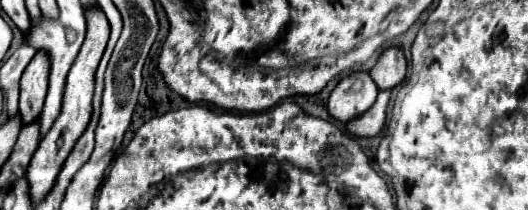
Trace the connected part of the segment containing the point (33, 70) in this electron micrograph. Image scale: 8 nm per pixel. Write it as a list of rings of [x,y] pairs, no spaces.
[[[39,49],[21,77],[21,99],[19,99],[19,113],[23,123],[31,123],[39,117],[45,95],[47,95],[47,81],[49,79],[49,55],[47,51]]]

